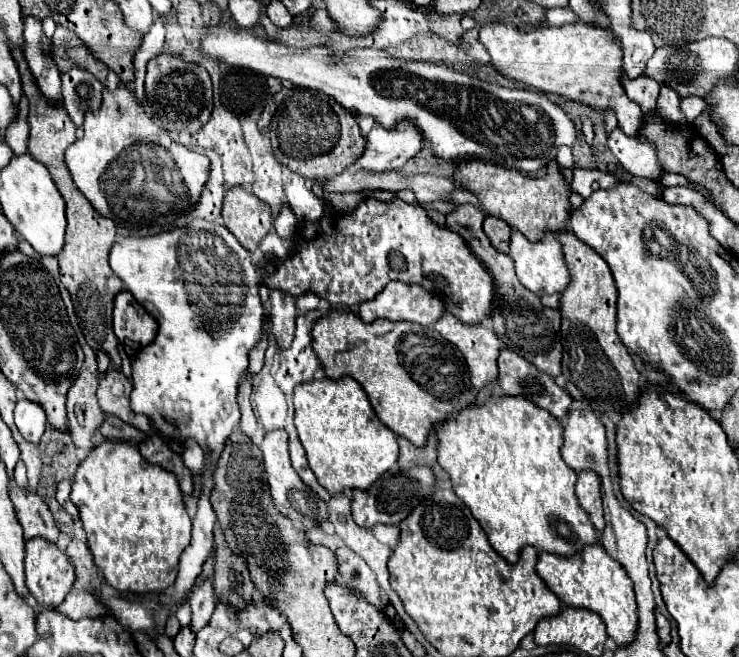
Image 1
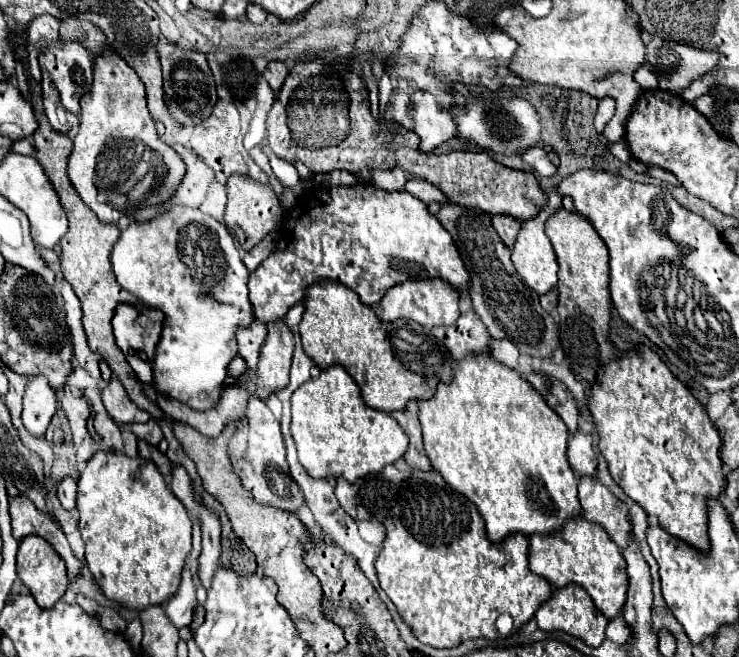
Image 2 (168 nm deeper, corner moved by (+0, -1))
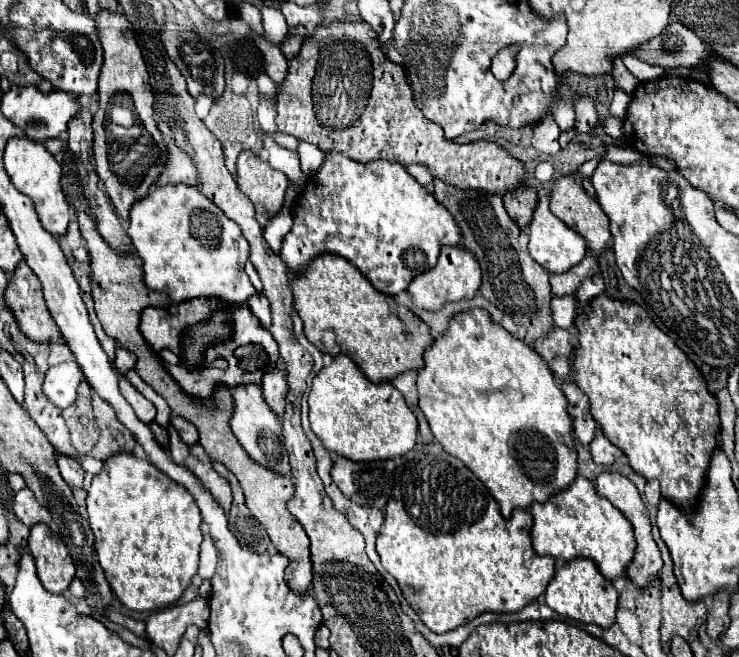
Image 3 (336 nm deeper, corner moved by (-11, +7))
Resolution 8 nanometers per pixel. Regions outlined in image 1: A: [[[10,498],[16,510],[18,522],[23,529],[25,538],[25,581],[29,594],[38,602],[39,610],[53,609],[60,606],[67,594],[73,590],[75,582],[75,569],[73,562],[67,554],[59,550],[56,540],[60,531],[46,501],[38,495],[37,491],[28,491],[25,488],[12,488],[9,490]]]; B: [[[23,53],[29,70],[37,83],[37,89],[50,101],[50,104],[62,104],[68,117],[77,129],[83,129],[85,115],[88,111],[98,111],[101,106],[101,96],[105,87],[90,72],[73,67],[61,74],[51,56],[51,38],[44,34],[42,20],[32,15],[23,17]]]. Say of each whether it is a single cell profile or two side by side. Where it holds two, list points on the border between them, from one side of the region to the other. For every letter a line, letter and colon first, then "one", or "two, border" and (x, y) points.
A: two, border (26, 541), (32, 537), (43, 537), (54, 543)
B: two, border (61, 74), (59, 78), (60, 100), (62, 103)

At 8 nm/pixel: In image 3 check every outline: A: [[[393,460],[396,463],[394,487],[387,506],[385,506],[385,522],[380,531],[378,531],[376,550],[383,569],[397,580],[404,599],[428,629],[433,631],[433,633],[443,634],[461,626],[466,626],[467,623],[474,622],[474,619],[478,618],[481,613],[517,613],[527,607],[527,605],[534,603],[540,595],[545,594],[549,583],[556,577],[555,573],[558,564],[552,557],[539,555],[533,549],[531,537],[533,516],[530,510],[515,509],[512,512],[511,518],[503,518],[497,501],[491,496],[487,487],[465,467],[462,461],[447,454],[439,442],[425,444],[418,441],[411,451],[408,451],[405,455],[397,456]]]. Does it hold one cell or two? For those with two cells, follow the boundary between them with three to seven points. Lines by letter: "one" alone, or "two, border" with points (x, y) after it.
A: one

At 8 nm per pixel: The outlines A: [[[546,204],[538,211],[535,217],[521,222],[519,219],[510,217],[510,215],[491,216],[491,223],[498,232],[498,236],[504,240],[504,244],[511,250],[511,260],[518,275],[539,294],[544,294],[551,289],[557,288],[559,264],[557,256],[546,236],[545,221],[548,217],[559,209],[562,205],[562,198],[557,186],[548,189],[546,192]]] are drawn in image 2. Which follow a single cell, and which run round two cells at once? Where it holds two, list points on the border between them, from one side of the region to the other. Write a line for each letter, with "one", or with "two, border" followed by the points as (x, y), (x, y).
A: two, border (522, 222), (516, 236), (512, 249)

